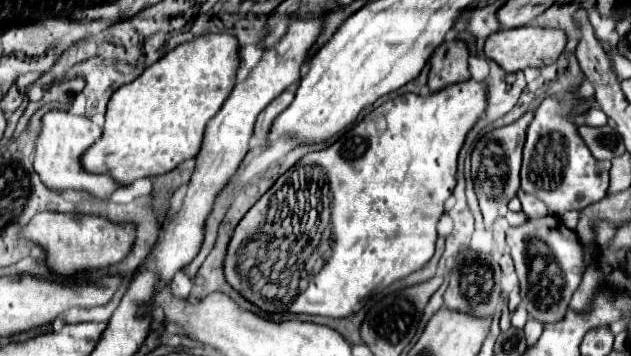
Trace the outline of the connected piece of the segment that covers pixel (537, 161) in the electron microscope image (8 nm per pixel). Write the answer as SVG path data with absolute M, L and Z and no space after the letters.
M568 93L564 97L546 97L542 105L536 109L536 115L528 127L526 143L524 143L524 159L522 159L522 191L540 197L550 215L562 217L566 211L576 209L582 211L584 207L600 201L606 197L608 189L608 171L610 161L596 161L588 147L584 145L582 137L576 131L572 121L566 121L560 113L570 113L572 107L588 109L592 99L578 101L576 95Z

